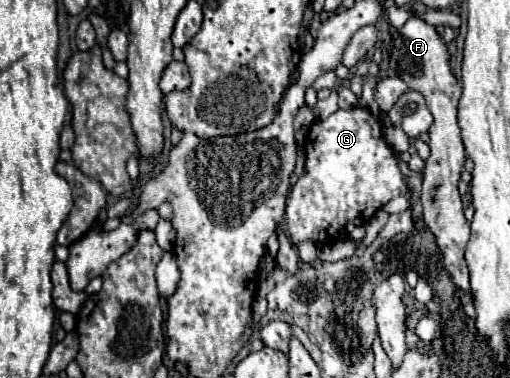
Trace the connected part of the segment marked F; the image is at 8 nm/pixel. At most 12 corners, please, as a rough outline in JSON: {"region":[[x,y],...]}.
{"region":[[435,27],[391,35],[391,67],[431,113],[423,219],[469,297],[461,89]]}

